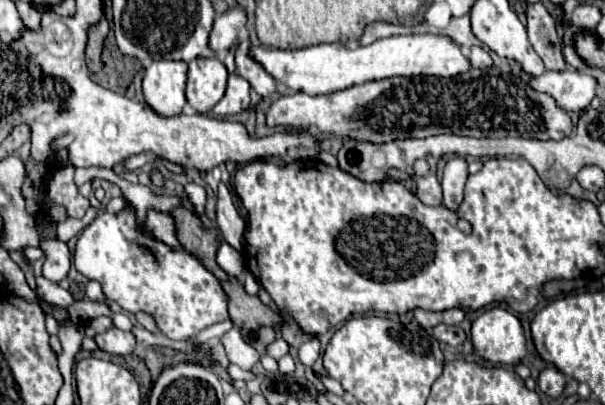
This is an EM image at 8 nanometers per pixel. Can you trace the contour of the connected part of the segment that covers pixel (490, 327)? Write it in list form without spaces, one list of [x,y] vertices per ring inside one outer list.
[[[503,307],[481,313],[471,327],[475,353],[489,363],[515,365],[527,355],[527,339],[521,321]]]

